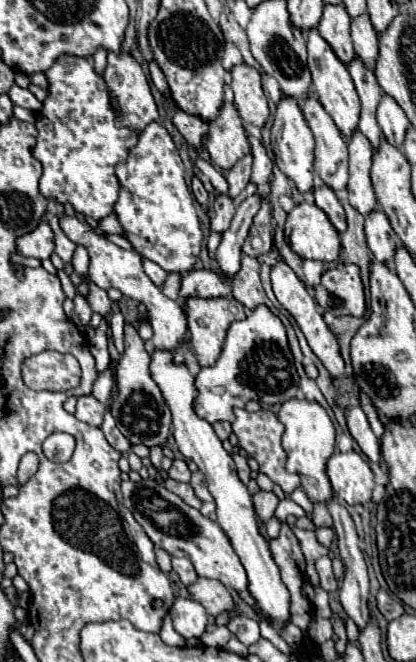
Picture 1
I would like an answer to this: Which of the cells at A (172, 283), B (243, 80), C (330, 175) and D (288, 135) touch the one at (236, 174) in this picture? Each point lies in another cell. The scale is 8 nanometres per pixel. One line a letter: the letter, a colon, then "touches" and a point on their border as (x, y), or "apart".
A: apart
B: apart
C: apart
D: apart

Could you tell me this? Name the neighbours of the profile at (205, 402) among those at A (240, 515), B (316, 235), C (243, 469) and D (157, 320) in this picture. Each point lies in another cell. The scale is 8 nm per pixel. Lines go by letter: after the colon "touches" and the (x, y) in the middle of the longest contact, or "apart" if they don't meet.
A: touches (193, 406)
B: apart
C: apart
D: apart

